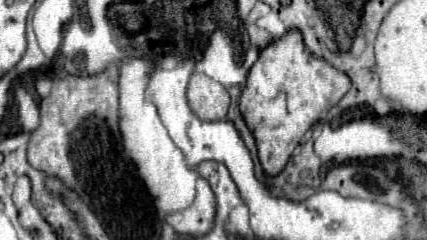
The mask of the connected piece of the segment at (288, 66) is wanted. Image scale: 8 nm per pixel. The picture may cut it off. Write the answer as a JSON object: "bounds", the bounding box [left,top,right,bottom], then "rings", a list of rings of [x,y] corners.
{"bounds":[240,30,350,176],"rings":[[[298,30],[270,42],[270,46],[260,52],[242,88],[240,112],[256,138],[258,160],[266,176],[276,176],[284,170],[302,136],[316,120],[322,120],[326,112],[340,102],[348,88],[350,78],[346,74],[332,68],[326,60],[306,52],[302,34]]]}

